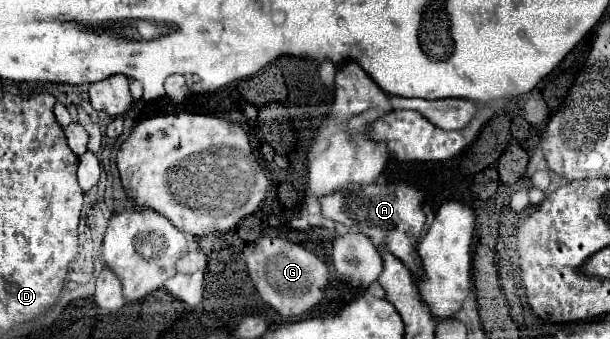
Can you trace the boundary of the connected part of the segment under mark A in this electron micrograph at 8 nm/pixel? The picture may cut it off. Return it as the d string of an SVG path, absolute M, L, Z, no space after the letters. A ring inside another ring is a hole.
M392 183L392 185L368 185L368 187L356 187L338 191L334 195L328 195L322 199L322 213L324 217L348 225L352 231L364 233L368 239L374 241L374 245L388 245L386 249L396 255L414 277L420 277L420 257L416 253L416 245L426 221L424 211L420 209L424 195L408 183Z

